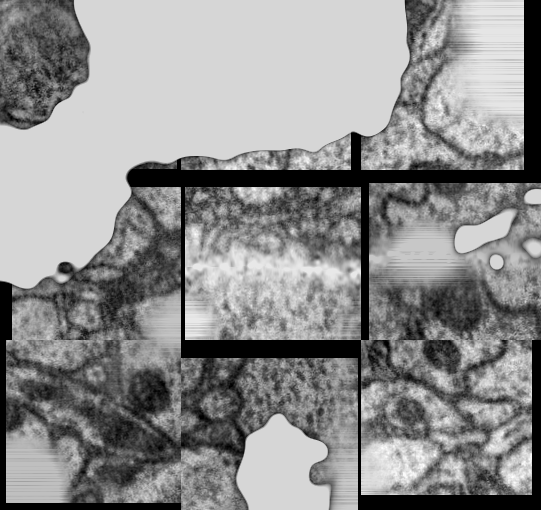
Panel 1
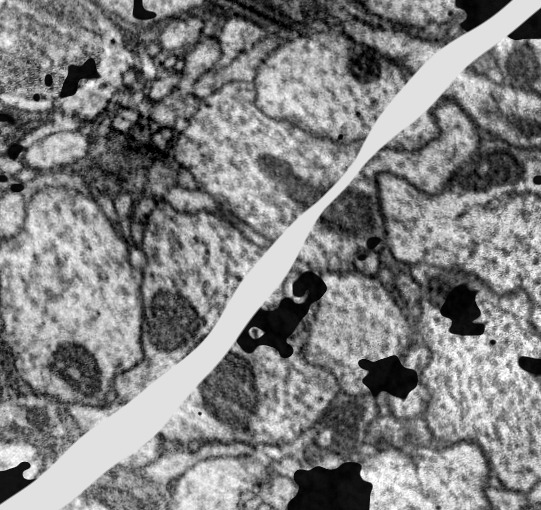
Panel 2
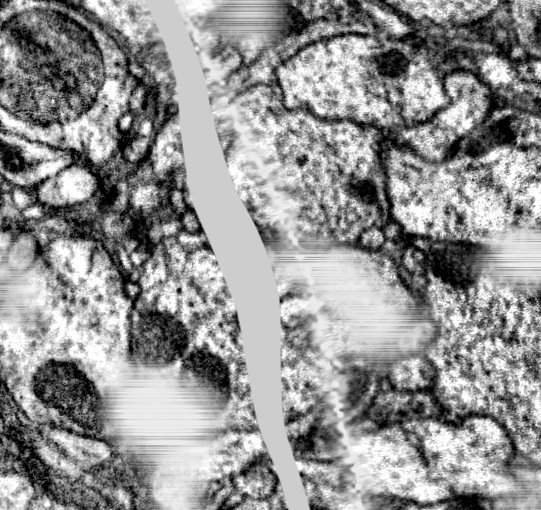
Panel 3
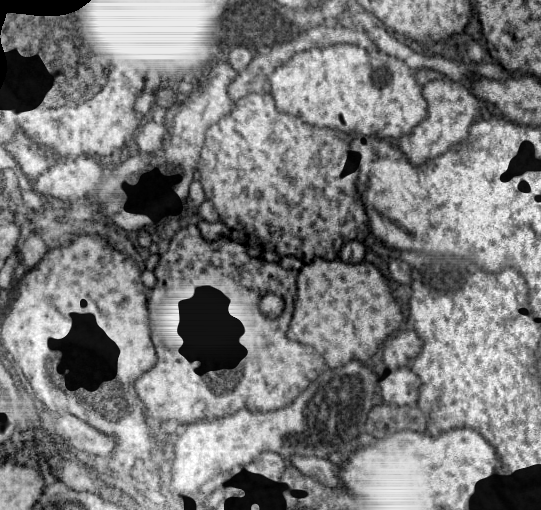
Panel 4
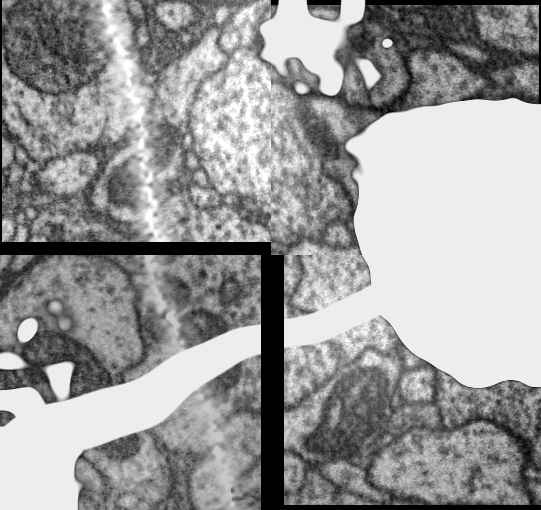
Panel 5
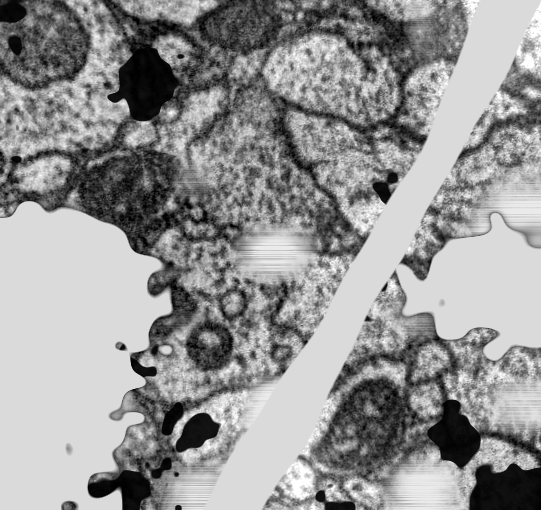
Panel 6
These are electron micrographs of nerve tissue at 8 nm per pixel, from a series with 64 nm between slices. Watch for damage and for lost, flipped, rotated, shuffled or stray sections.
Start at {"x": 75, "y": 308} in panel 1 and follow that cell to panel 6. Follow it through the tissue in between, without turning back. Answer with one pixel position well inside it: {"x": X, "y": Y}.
{"x": 297, "y": 479}

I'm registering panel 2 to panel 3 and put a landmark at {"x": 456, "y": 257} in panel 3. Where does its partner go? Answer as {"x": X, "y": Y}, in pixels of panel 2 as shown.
{"x": 450, "y": 282}

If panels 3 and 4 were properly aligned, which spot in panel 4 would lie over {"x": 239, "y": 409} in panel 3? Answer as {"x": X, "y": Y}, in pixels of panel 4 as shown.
{"x": 250, "y": 396}

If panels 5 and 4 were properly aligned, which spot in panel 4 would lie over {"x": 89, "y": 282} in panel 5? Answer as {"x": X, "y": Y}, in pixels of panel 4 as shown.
{"x": 102, "y": 284}

